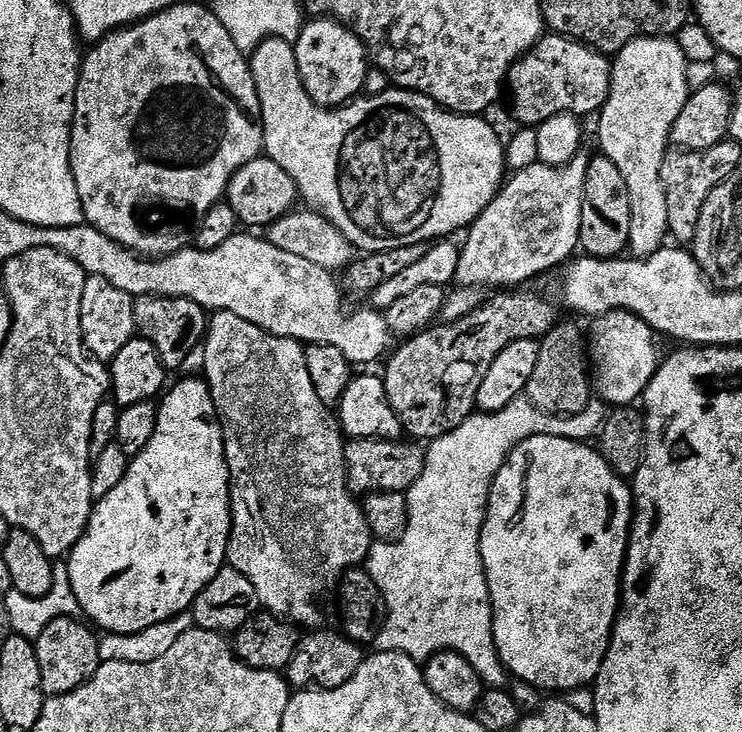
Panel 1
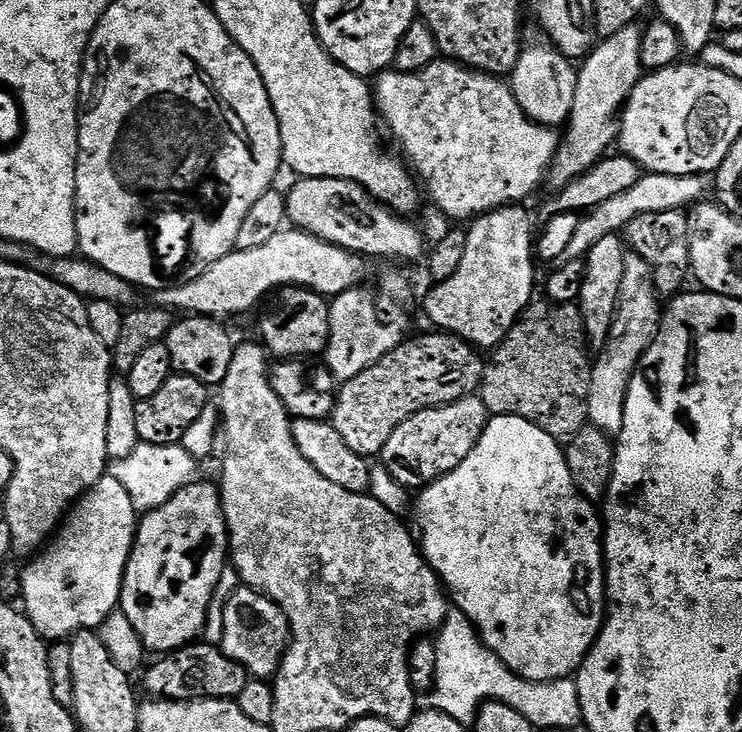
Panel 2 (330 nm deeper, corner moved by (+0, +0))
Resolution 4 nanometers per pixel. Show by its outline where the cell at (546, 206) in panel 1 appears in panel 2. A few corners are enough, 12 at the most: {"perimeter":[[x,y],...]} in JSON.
{"perimeter":[[639,23],[603,37],[576,74],[547,187],[565,188],[617,143],[644,71]]}

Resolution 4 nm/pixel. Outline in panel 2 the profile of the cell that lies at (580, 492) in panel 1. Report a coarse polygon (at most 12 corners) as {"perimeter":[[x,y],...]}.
{"perimeter":[[492,416],[415,497],[420,551],[515,676],[579,672],[604,525],[561,441]]}

